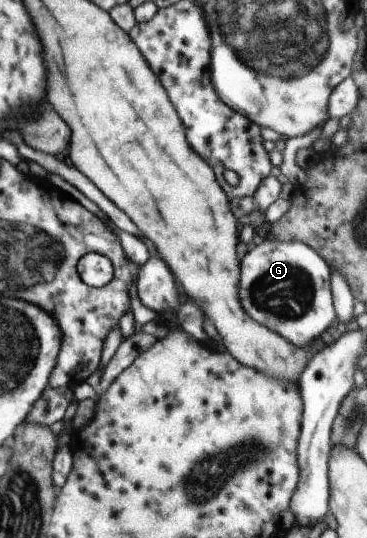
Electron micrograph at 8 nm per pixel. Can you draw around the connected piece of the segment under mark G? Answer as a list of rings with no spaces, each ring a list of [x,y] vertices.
[[[265,240],[252,244],[241,260],[241,286],[237,288],[241,290],[241,306],[245,306],[249,318],[303,349],[335,318],[327,264],[301,241]]]

